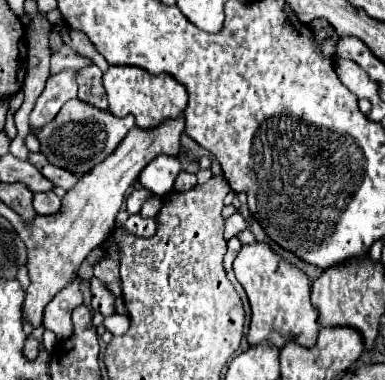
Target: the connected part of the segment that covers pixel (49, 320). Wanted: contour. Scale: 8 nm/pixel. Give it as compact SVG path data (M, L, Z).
M78 279L66 285L60 295L56 295L44 309L44 327L54 331L56 339L68 339L72 335L72 311L82 305L82 293L78 289Z

